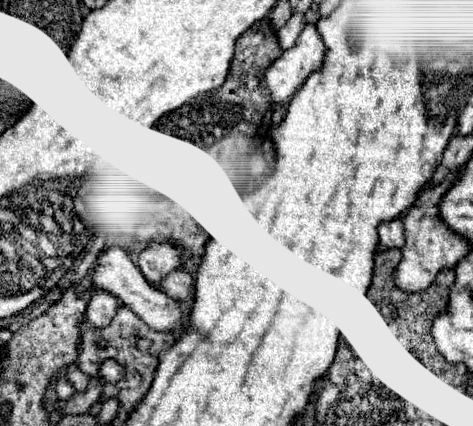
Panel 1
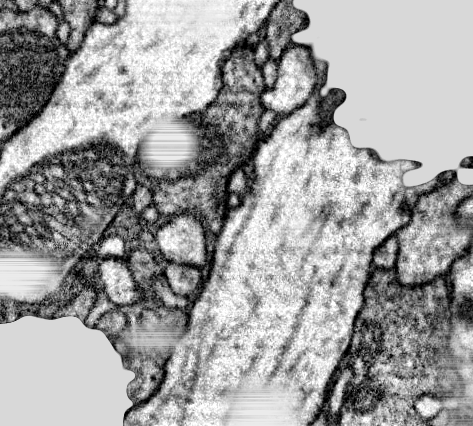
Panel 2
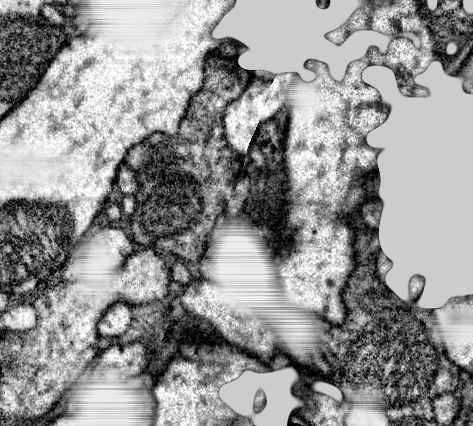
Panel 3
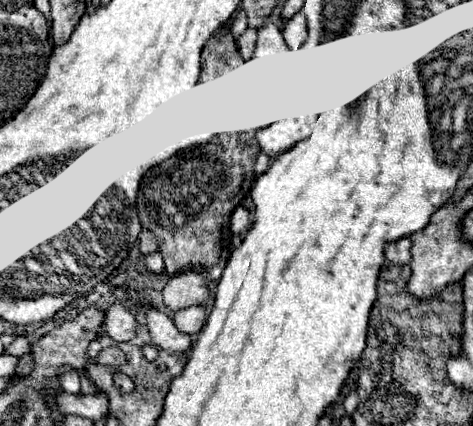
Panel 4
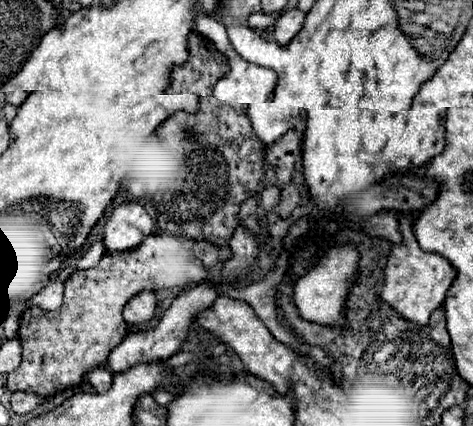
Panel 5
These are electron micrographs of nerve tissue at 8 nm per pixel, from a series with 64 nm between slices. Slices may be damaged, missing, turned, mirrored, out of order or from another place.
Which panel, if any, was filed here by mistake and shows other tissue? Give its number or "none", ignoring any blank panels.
none

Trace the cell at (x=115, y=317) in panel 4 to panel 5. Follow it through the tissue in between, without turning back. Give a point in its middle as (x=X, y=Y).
(x=138, y=311)

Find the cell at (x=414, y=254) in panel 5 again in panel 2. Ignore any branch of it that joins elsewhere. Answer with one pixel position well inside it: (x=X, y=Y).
(x=431, y=243)

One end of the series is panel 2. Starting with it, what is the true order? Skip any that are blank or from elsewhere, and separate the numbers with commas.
2, 4, 1, 3, 5

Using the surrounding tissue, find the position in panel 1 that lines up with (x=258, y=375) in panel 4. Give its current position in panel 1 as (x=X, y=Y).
(x=234, y=393)

